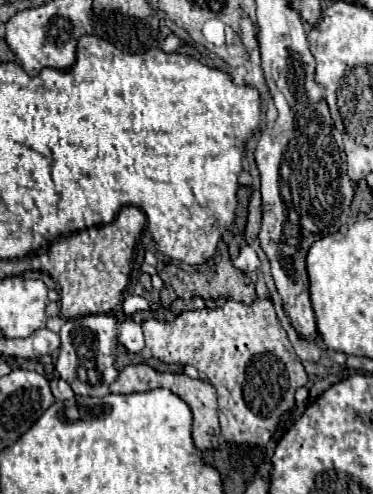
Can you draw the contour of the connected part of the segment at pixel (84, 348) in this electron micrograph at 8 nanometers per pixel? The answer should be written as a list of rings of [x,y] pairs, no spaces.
[[[106,314],[66,320],[66,324],[60,330],[60,338],[62,338],[62,346],[60,346],[60,354],[56,360],[56,370],[58,370],[60,378],[64,382],[68,382],[70,388],[74,390],[74,394],[78,394],[78,396],[106,396],[106,394],[110,394],[108,386],[118,374],[118,370],[114,368],[116,342],[128,342],[128,346],[136,346],[140,342],[140,348],[144,342],[144,334],[142,334],[140,324],[136,324],[130,318],[126,318],[124,322],[118,322],[114,316],[106,316]]]

